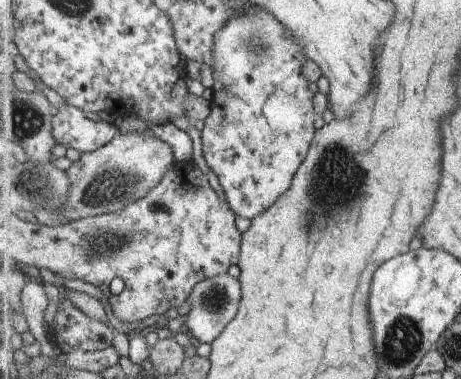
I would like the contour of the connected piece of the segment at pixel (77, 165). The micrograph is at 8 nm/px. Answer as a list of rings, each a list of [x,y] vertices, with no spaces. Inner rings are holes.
[[[130,131],[123,135],[119,134],[106,146],[94,152],[81,153],[79,160],[72,162],[67,172],[73,182],[73,190],[69,196],[67,207],[57,212],[70,220],[77,221],[78,219],[88,219],[98,215],[124,211],[129,205],[145,199],[162,182],[167,173],[176,166],[176,163],[174,150],[172,150],[170,143],[157,135],[150,136],[146,131]]]

